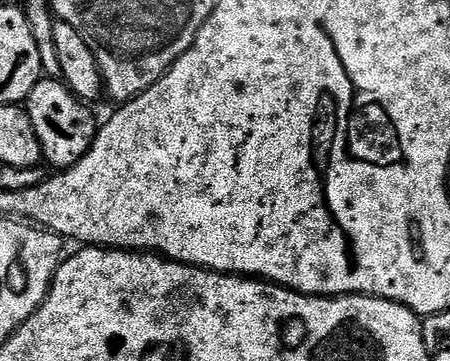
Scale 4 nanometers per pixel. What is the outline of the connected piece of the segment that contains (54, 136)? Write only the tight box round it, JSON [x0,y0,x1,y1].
[25,78,97,169]

